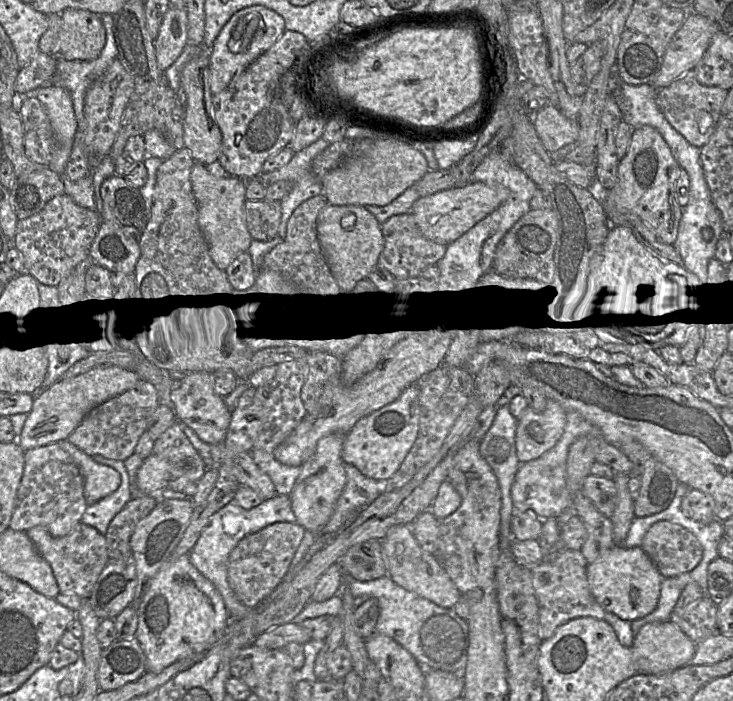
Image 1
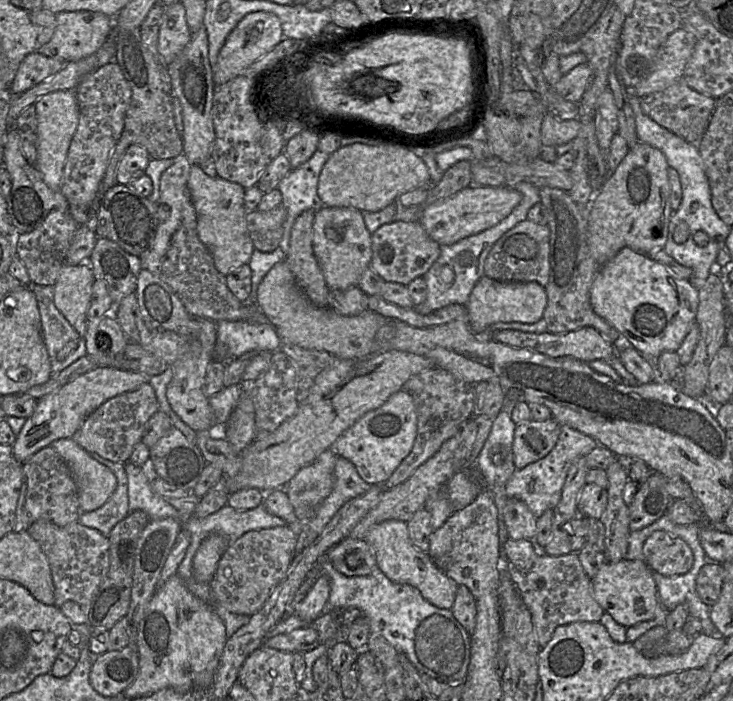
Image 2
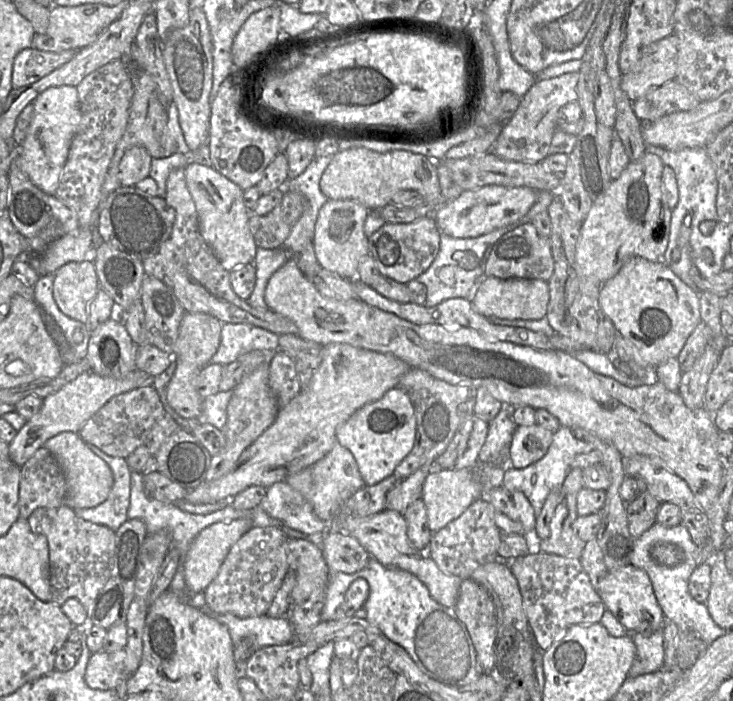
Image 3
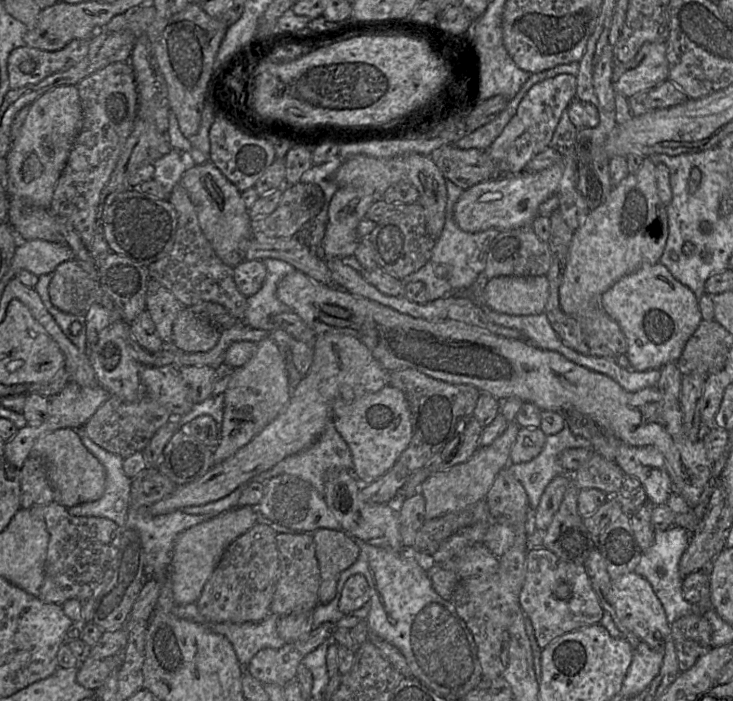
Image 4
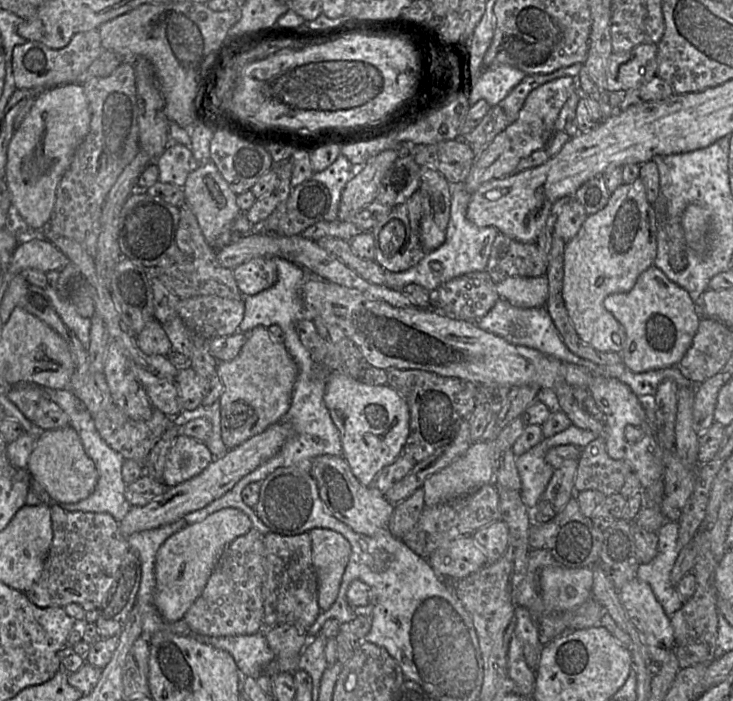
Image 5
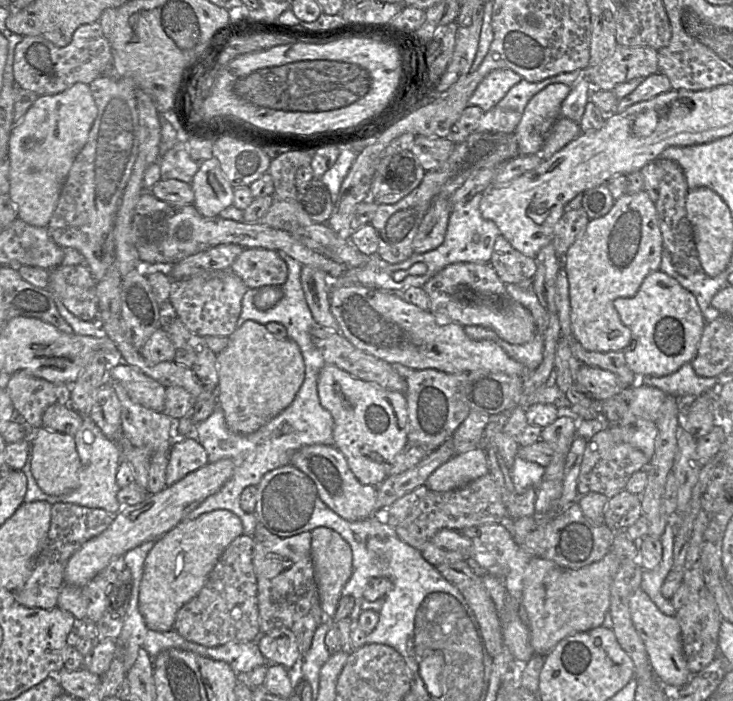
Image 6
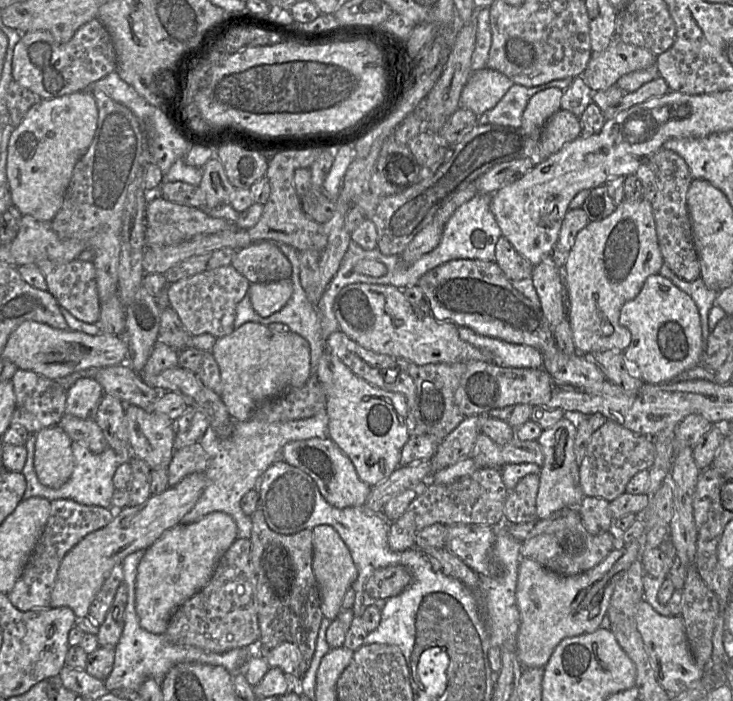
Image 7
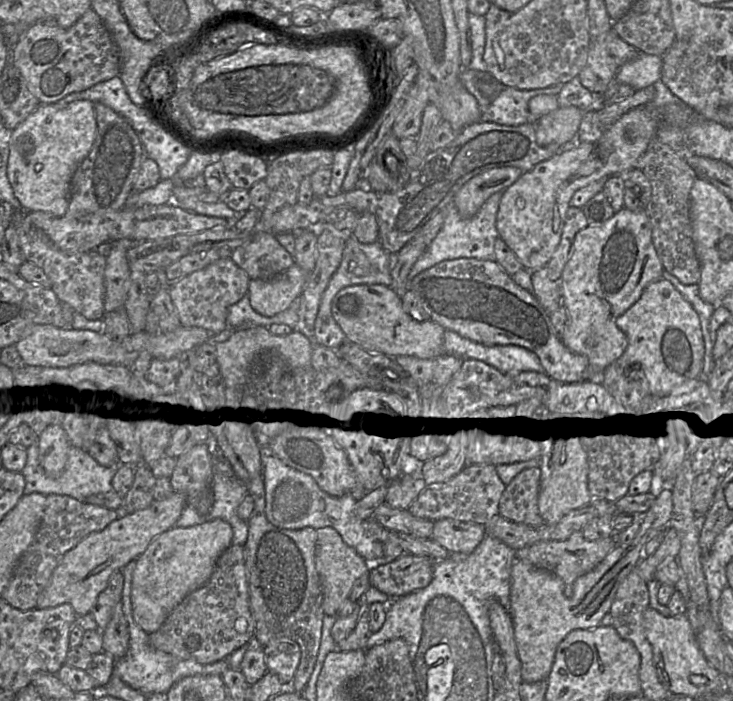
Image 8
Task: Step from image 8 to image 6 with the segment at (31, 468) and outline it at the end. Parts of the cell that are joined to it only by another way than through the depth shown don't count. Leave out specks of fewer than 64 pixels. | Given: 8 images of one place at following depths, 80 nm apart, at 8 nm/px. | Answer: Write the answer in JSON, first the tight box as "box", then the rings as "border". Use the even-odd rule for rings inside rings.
{"box":[15,414,122,515],"border":[[[17,414],[15,419],[27,427],[27,441],[29,443],[28,458],[25,465],[21,469],[26,475],[27,490],[24,496],[24,502],[29,503],[37,500],[43,500],[51,505],[57,502],[67,502],[77,504],[88,508],[101,508],[110,514],[115,515],[122,507],[117,500],[117,492],[120,487],[116,483],[116,472],[122,460],[119,447],[109,440],[101,431],[101,429],[94,423],[88,414],[80,414],[82,417],[82,424],[77,433],[73,436],[76,444],[76,449],[81,461],[81,469],[79,471],[79,484],[77,488],[69,493],[52,496],[44,493],[37,485],[31,473],[31,451],[33,433],[37,429],[32,429],[27,423]],[[85,431],[90,431],[94,435],[94,441],[91,444],[85,443],[83,435]]]}

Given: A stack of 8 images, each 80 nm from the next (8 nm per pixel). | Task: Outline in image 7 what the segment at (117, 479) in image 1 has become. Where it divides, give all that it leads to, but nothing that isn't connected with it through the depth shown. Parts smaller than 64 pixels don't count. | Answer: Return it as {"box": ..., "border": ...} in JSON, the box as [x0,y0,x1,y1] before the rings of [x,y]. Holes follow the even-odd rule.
{"box":[34,425,74,488],"border":[[[58,425],[44,427],[35,434],[34,469],[39,482],[59,488],[74,469],[72,440]]]}

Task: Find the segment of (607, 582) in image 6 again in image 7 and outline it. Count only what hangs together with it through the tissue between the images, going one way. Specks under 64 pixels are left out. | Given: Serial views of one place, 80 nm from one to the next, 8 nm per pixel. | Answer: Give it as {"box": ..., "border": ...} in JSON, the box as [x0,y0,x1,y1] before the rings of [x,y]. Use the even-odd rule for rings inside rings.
{"box":[516,539,641,668],"border":[[[641,539],[617,546],[595,567],[565,576],[553,572],[530,558],[520,558],[516,585],[516,603],[520,628],[516,652],[524,668],[544,668],[556,646],[567,637],[592,633],[600,628],[607,614],[615,585],[631,564],[640,559]]]}

